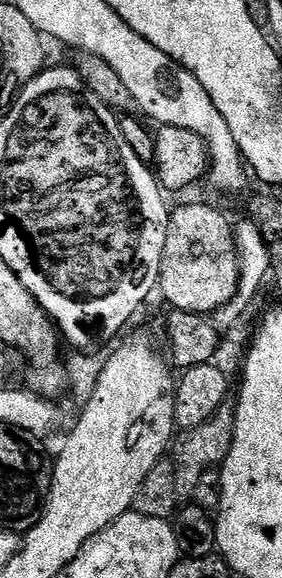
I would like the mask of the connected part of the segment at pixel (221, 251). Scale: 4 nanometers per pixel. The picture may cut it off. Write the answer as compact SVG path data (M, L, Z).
M181 205L169 215L167 243L163 243L161 279L162 293L173 309L188 313L212 315L237 295L240 263L234 226L217 209L209 205Z

